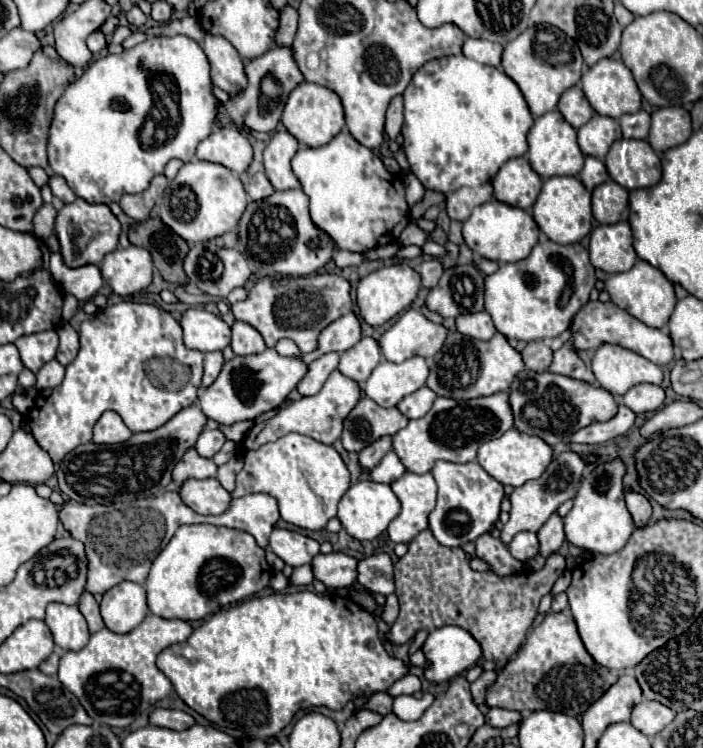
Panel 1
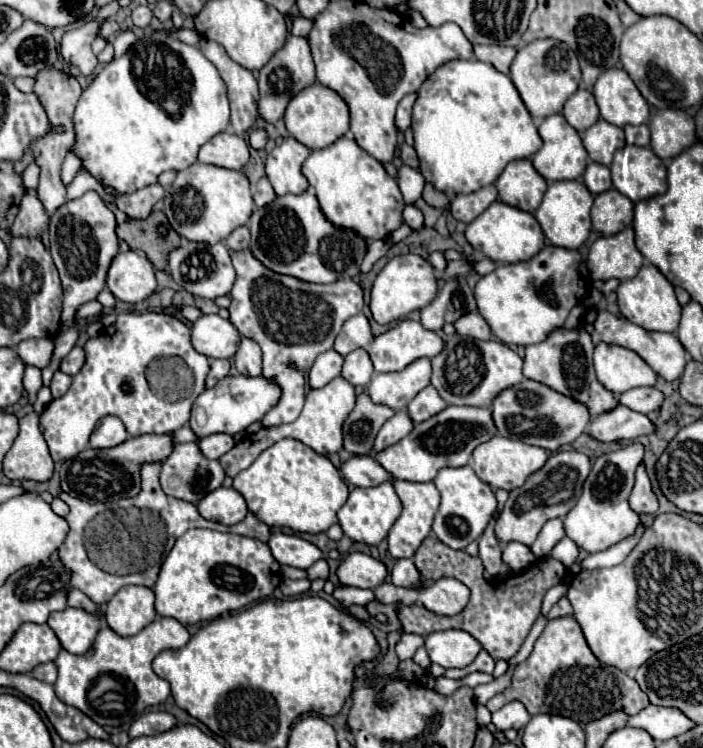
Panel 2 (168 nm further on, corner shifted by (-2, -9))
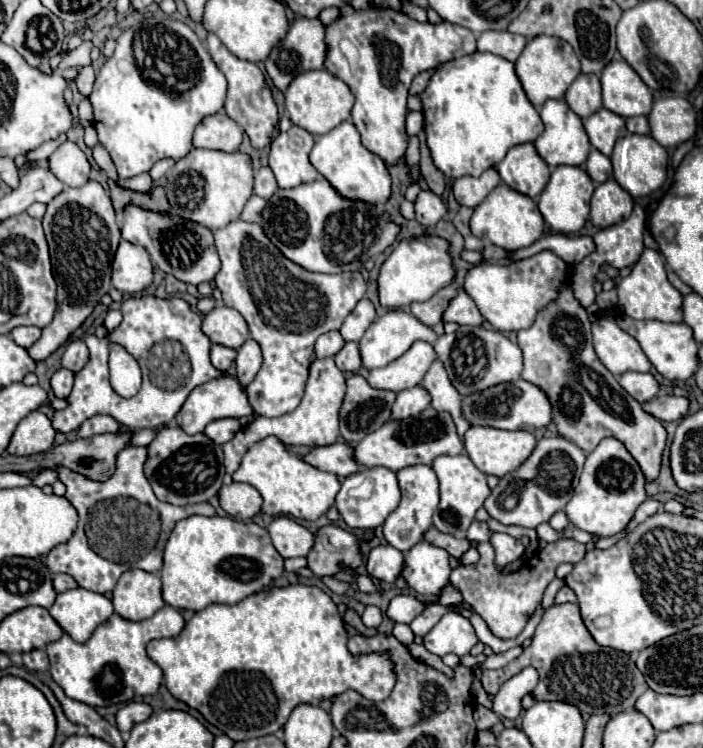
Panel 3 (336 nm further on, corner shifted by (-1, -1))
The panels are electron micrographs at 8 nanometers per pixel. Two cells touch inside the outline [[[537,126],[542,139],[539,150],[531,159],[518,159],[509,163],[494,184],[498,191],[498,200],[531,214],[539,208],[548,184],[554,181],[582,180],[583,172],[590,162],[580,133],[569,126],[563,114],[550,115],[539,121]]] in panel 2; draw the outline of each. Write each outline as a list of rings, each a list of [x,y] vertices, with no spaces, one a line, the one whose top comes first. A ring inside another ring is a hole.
[[[563,114],[550,115],[545,120],[539,121],[537,126],[542,144],[531,158],[537,173],[547,181],[547,184],[554,181],[582,180],[583,172],[590,159],[588,159],[580,133],[569,126]]]
[[[530,158],[512,161],[495,181],[498,200],[534,214],[547,190],[547,181],[537,173]]]

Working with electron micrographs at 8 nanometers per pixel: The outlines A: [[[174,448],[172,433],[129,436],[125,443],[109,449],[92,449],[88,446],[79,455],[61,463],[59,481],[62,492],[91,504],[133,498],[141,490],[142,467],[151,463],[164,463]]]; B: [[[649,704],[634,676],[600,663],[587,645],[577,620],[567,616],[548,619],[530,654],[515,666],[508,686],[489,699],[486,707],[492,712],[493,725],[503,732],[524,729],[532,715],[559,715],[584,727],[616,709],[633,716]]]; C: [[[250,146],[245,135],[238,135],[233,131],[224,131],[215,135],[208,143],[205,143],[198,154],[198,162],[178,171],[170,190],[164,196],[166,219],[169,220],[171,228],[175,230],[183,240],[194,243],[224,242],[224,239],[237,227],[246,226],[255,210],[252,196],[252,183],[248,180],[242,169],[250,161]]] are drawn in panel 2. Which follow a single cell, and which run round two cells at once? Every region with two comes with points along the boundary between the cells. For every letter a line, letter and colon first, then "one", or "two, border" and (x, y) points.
A: one
B: two, border (492, 712), (507, 702), (517, 700), (531, 715)
C: two, border (198, 162), (223, 166), (241, 172)

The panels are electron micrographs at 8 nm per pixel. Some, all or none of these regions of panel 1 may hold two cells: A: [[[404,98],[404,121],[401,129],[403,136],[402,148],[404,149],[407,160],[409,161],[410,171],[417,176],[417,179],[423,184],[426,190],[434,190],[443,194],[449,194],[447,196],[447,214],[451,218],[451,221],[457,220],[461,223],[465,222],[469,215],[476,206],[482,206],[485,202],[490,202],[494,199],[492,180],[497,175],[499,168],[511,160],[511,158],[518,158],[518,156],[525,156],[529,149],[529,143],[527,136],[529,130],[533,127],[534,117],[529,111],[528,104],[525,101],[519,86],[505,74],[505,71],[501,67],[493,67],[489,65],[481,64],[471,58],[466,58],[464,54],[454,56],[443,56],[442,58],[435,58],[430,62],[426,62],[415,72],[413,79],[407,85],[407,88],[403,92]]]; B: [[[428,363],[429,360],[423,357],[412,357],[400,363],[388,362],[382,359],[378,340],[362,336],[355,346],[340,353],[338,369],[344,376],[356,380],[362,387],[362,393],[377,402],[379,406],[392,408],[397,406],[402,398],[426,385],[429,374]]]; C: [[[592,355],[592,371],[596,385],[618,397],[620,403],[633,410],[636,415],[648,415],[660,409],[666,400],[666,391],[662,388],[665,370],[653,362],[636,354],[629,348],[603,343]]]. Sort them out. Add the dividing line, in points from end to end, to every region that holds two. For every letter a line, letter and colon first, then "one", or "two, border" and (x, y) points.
A: two, border (491, 183), (485, 181), (474, 188), (461, 186), (449, 194)
B: two, border (382, 359), (376, 364), (361, 386)
C: two, border (661, 385), (642, 382), (632, 385), (624, 393), (617, 396)

